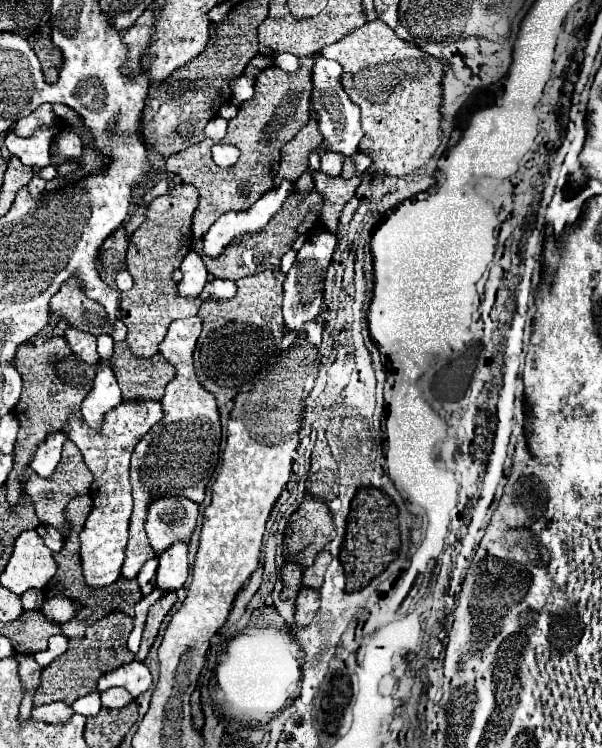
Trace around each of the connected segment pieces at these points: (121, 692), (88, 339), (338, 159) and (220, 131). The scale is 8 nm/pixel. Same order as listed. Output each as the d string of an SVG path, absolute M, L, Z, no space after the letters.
M108 688L106 692L102 692L102 704L108 708L122 708L132 700L134 698L124 688Z
M68 328L66 330L66 340L68 340L72 352L76 352L84 362L94 364L96 360L99 360L96 336L92 336L88 332L82 332L82 330Z
M324 152L320 170L330 174L330 176L338 176L342 170L342 162L344 162L344 158L340 156L340 152Z
M214 118L214 120L210 120L208 126L206 126L206 138L220 142L220 140L224 138L224 134L226 134L226 126L228 126L228 122L222 120L222 118Z

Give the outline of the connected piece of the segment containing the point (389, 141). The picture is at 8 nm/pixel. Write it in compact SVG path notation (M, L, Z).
M382 20L366 22L320 54L340 62L344 68L342 86L350 100L362 110L364 138L360 140L358 152L372 160L368 172L406 176L424 166L440 146L444 62L400 40Z

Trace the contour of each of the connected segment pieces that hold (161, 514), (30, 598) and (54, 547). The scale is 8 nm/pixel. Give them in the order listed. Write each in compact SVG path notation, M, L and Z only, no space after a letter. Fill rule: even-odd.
M160 498L146 518L146 534L156 554L176 544L176 540L190 542L198 520L198 504L188 498Z
M30 589L21 596L21 601L24 610L40 610L42 594L39 590Z
M38 526L36 532L40 534L40 538L44 540L44 544L46 544L52 552L60 552L64 540L62 540L62 536L60 536L58 530L54 530L52 526Z

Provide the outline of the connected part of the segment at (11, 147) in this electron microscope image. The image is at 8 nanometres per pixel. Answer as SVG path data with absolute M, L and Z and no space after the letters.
M10 131L5 138L5 146L11 154L18 156L26 166L48 166L48 144L52 134L36 132L32 138L24 140Z

